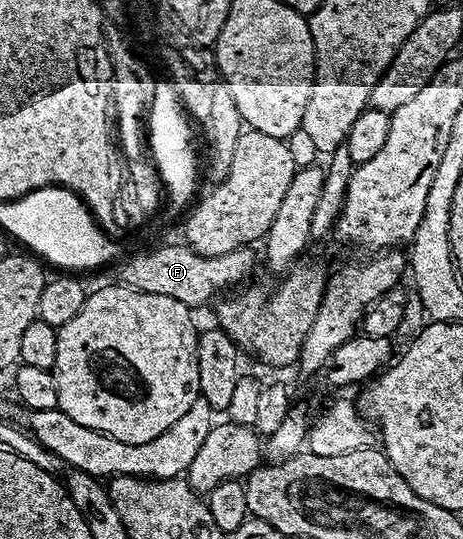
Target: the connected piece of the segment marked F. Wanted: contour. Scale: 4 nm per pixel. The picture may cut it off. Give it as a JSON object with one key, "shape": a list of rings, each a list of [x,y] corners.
{"shape":[[[187,244],[179,247],[158,245],[154,249],[147,251],[146,254],[137,254],[134,258],[127,259],[121,266],[120,281],[139,292],[171,296],[179,300],[179,304],[190,308],[205,306],[209,301],[212,303],[218,295],[225,292],[220,290],[225,290],[228,286],[240,287],[242,285],[240,282],[253,270],[254,251],[249,248],[210,258],[197,254]]]}

